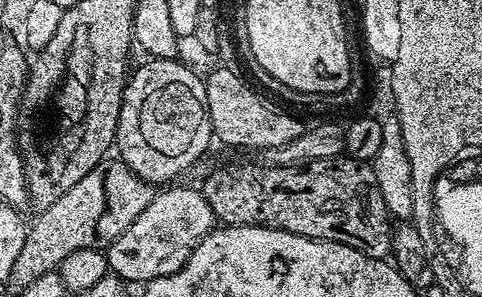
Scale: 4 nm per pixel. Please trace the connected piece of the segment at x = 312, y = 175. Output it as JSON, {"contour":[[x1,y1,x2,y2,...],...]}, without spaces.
{"contour":[[345,154,309,164,259,167,251,168,248,164,240,164,237,168,209,171,203,181,202,191,221,225,245,224,259,228,286,230,290,234,298,234,306,238,345,244,375,260,391,257,394,224,391,224,393,221,382,198,382,190,378,190,378,178,374,178,371,163,356,160]]}

